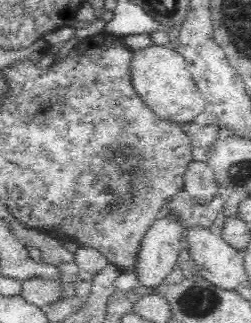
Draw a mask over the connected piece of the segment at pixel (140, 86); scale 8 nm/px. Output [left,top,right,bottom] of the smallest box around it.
[129,44,205,124]

